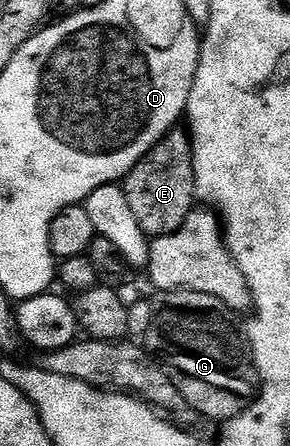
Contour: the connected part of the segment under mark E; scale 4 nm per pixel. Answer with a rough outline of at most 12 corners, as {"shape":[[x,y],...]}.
{"shape":[[166,134],[122,182],[152,239],[198,205],[192,139]]}

